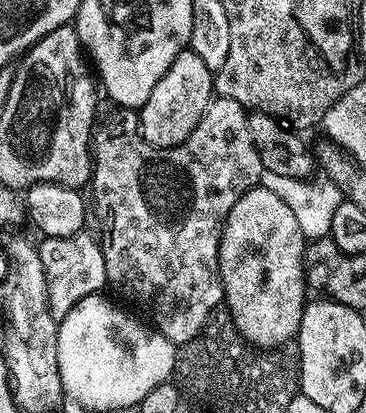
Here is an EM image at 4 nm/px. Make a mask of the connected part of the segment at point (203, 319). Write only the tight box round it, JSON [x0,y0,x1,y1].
[90,97,265,344]

